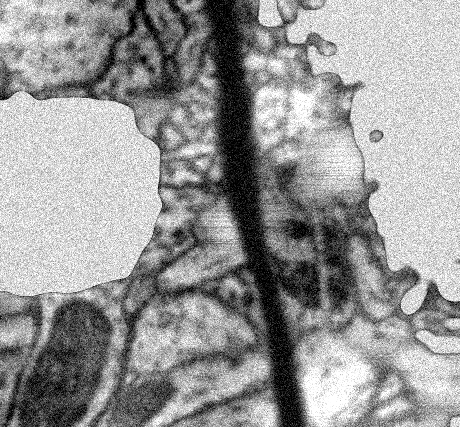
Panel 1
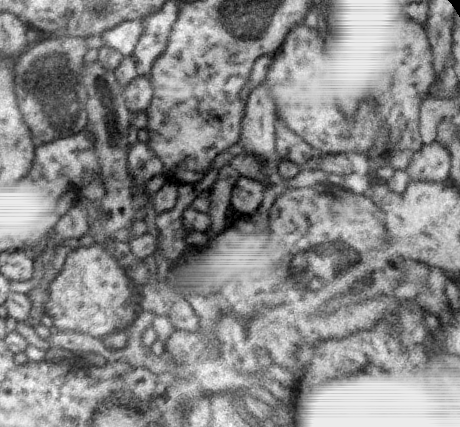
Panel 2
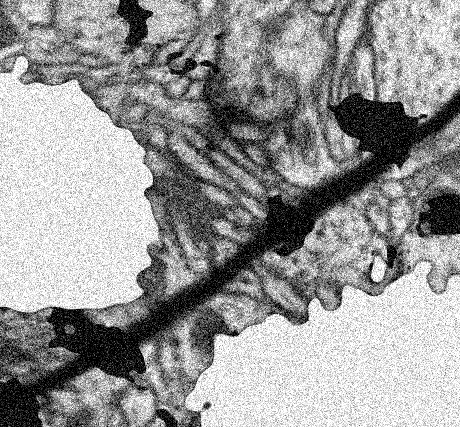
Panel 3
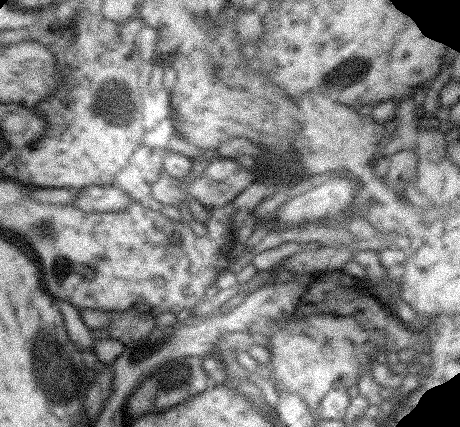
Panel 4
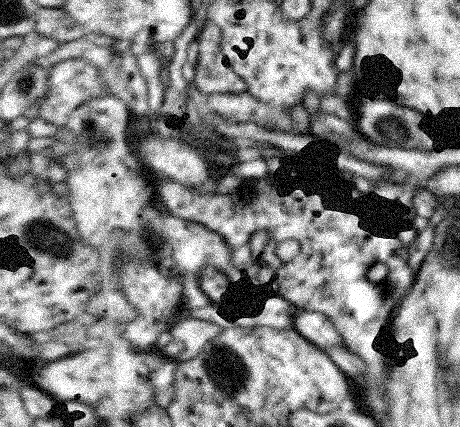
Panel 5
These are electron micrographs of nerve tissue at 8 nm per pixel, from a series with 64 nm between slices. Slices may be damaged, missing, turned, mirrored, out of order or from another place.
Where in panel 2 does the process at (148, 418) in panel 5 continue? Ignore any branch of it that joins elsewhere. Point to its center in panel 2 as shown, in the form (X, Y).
(431, 160)

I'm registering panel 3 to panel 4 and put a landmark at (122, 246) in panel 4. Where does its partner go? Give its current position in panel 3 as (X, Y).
(310, 262)

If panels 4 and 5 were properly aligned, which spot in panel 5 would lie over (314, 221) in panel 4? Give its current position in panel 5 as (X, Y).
(180, 140)

